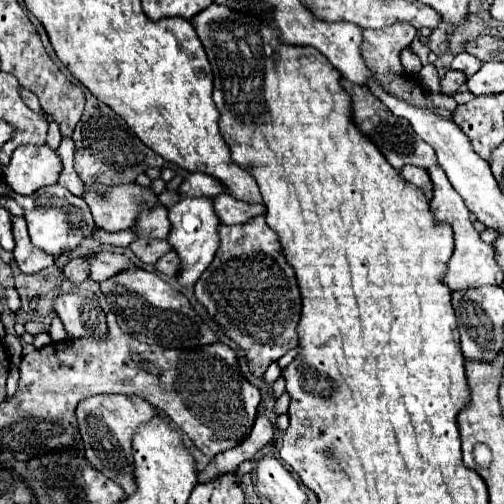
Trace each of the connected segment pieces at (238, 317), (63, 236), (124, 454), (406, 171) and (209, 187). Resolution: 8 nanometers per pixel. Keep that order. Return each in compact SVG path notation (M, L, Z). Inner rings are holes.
M254 216L246 224L220 226L218 236L218 254L194 284L194 294L210 318L222 326L222 332L242 348L250 372L262 376L272 362L298 346L296 326L302 300L296 276L264 216Z
M60 184L44 186L30 196L16 196L16 200L26 210L24 218L28 222L28 234L32 244L52 256L72 254L94 230L94 220L90 218L90 208L86 206L86 202L72 196ZM38 202L50 202L50 204L38 204Z
M100 394L80 402L78 410L78 426L82 434L82 448L86 460L98 468L98 472L106 474L112 482L118 482L126 494L134 494L134 470L132 470L132 436L138 426L150 422L158 416L158 410L142 398L122 396L122 394Z
M404 166L400 174L402 174L402 178L404 178L406 182L418 186L428 200L432 198L432 182L430 182L430 176L428 176L426 170L416 168L416 166Z
M194 172L194 174L188 174L184 178L184 182L180 184L178 188L178 194L180 198L200 198L200 196L206 196L206 198L214 198L218 194L224 192L224 186L208 176L208 174L200 174L200 172Z

